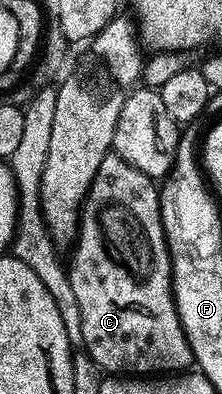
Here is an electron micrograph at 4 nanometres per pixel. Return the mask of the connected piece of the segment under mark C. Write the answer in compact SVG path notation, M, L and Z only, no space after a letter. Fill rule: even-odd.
M109 154L104 158L83 201L79 236L69 255L71 264L69 260L66 265L67 277L77 297L77 306L81 306L82 347L104 373L122 374L127 378L155 378L160 374L182 374L192 367L191 347L175 309L171 254L163 233L156 181L117 155Z

